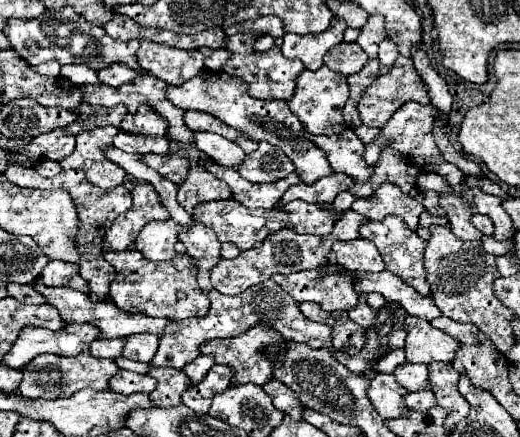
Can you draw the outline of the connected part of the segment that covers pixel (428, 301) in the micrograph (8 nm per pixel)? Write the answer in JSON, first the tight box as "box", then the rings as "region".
{"box":[321,263,441,319],"region":[[[325,263],[321,265],[321,269],[325,269],[327,273],[347,273],[353,279],[355,291],[359,295],[377,291],[385,297],[387,303],[397,303],[399,307],[403,307],[409,315],[421,317],[421,319],[435,319],[441,315],[439,307],[435,305],[435,301],[431,297],[423,297],[419,295],[411,285],[403,283],[399,277],[395,277],[391,271],[381,271],[381,273],[361,273],[355,275],[351,271],[347,271],[343,265],[337,263]]]}

